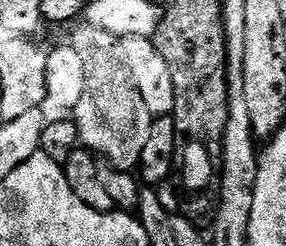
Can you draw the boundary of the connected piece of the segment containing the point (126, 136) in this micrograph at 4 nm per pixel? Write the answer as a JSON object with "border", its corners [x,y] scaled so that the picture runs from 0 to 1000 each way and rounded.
{"border":[[[294,98],[287,114],[241,154],[248,195],[269,207],[269,224],[283,224],[283,260],[297,285],[297,374],[283,386],[283,419],[269,419],[255,451],[255,488],[276,537],[287,602],[315,614],[336,642],[357,646],[413,703],[469,707],[486,679],[493,614],[507,614],[507,581],[521,565],[535,488],[528,455],[521,435],[507,435],[507,402],[493,402],[451,305],[451,272],[416,187],[416,154],[381,142],[381,126],[353,126],[311,98]]]}

